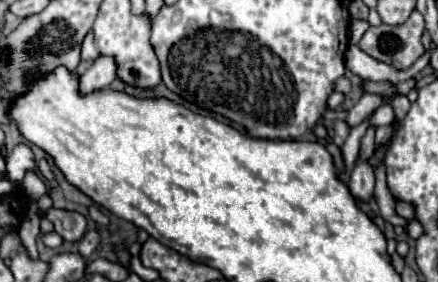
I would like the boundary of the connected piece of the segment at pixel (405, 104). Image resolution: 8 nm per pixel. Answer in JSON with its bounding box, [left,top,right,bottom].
[392,96,410,124]

